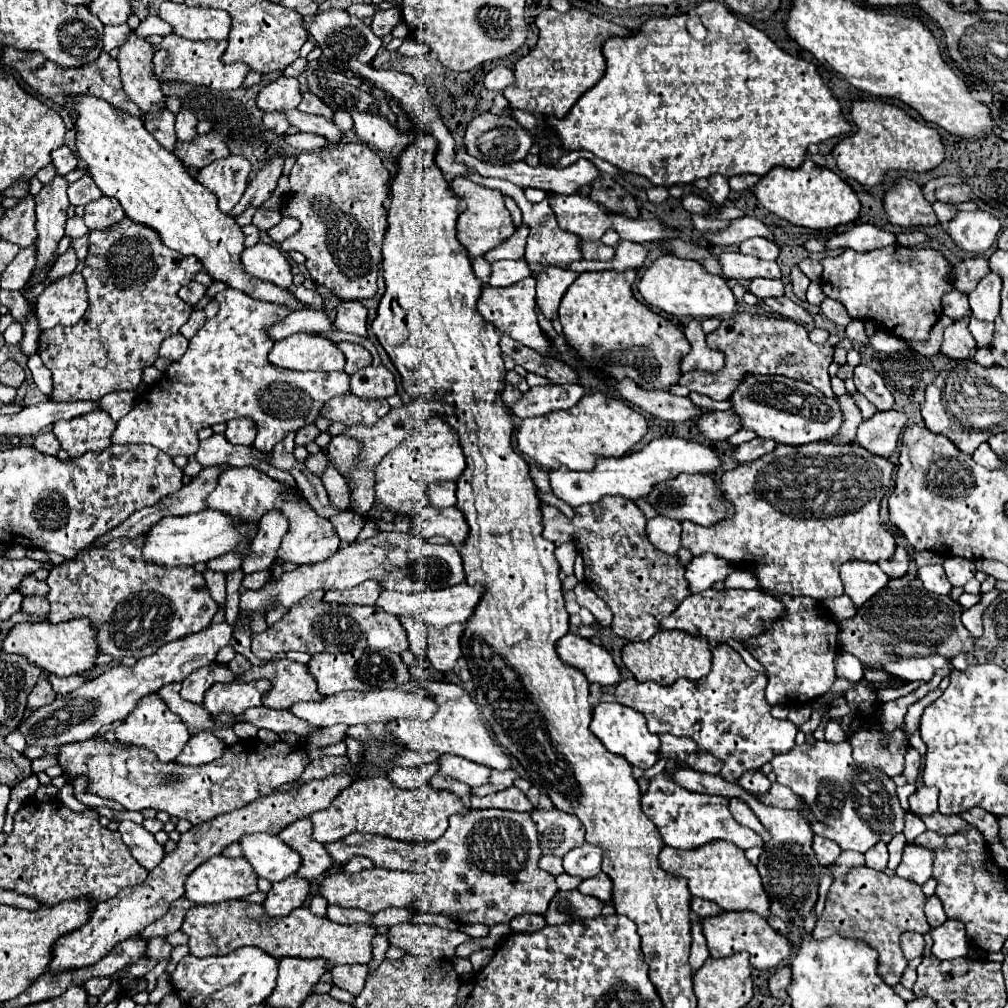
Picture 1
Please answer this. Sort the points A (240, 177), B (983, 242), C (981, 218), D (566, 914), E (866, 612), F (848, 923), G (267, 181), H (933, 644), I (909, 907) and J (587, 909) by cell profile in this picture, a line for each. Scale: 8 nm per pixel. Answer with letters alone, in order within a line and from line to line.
A
B C
D J
E H
F I
G

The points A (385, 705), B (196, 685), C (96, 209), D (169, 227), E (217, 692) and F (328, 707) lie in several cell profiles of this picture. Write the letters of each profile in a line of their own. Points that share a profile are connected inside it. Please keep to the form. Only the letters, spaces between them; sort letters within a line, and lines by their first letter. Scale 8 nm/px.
A F
B
C
D
E

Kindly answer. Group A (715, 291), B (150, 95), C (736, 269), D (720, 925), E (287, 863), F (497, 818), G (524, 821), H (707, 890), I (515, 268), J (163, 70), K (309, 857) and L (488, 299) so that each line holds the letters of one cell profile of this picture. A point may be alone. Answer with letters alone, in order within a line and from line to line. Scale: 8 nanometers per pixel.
A
B
C
D
E
F G
H
I
J
K
L

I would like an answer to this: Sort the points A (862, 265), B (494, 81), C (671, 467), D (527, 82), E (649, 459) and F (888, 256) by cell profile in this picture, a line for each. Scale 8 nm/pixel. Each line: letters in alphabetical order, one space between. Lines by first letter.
A F
B
C E
D

